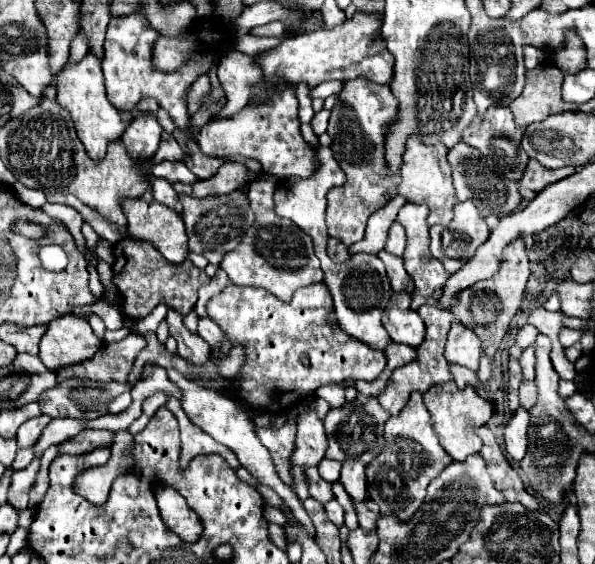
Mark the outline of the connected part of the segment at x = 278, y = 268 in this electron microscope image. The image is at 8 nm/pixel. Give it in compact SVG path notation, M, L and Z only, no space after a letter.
M266 173L248 185L248 199L256 215L256 223L244 233L244 239L240 241L240 245L234 251L224 255L220 267L226 271L228 279L234 285L262 287L274 293L278 299L290 301L292 293L298 287L320 283L322 269L320 269L318 257L314 255L312 239L298 225L276 215L274 211L276 189L278 189L278 179Z

